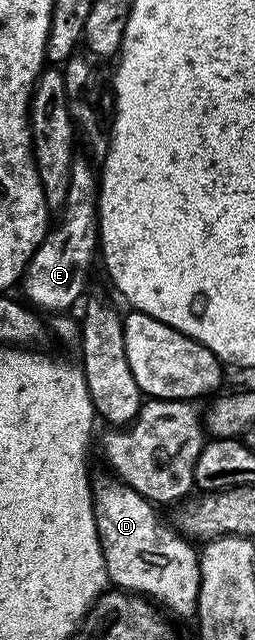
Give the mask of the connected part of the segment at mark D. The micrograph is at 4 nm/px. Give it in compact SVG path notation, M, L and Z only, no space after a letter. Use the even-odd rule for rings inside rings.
M116 477L108 478L102 483L99 481L93 483L93 508L110 584L126 593L156 601L170 616L192 616L197 610L197 594L201 584L201 560L198 548L184 535L174 530L166 520L165 524L157 516L158 508L144 499L135 489L131 489Z

